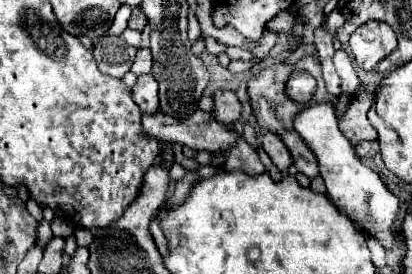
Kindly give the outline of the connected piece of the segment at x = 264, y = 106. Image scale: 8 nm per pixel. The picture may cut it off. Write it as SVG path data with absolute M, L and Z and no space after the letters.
M304 55L296 65L278 63L278 65L272 65L272 67L268 67L268 69L260 71L256 77L250 79L250 83L248 83L248 95L250 95L252 111L254 111L254 115L256 115L256 119L258 119L258 125L260 125L264 131L276 133L276 135L284 141L284 145L288 147L288 151L292 153L292 159L294 159L296 169L298 169L300 173L304 173L308 179L314 179L314 177L318 175L316 157L308 151L308 145L302 143L300 135L296 135L296 131L294 131L294 127L292 127L292 119L294 119L296 111L303 109L304 105L292 101L292 99L286 95L286 81L290 79L290 73L294 73L294 71L306 71L306 73L310 73L310 75L316 79L316 92L313 97L314 102L332 101L332 103L336 103L336 101L338 101L336 97L332 97L332 95L326 91L324 79L322 79L322 69L320 69L320 65L316 63L316 59L314 59L312 55Z

